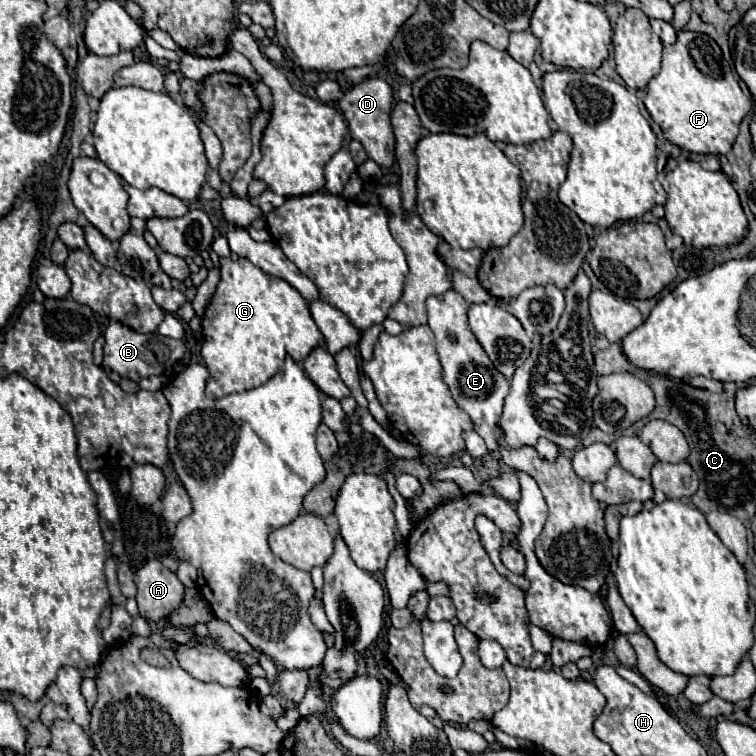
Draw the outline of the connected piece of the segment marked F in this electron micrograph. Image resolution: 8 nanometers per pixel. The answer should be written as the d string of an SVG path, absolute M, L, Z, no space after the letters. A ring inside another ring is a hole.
M680 30L678 40L662 52L662 68L658 76L648 82L644 106L672 144L696 154L726 154L732 150L742 118L752 110L752 98L744 96L728 62L722 58L720 46L708 34Z

